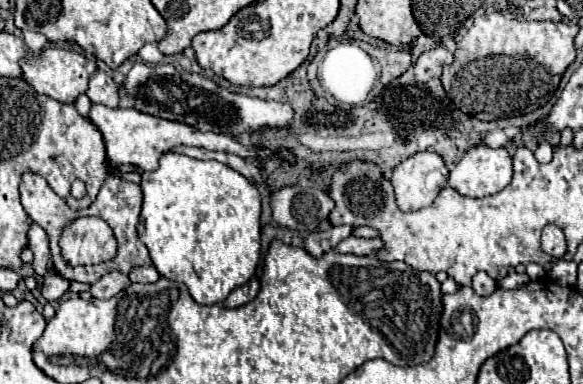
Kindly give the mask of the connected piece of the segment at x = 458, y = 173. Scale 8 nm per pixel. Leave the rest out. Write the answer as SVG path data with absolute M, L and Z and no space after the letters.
M475 146L449 172L449 186L463 196L483 198L501 192L513 176L505 148Z

